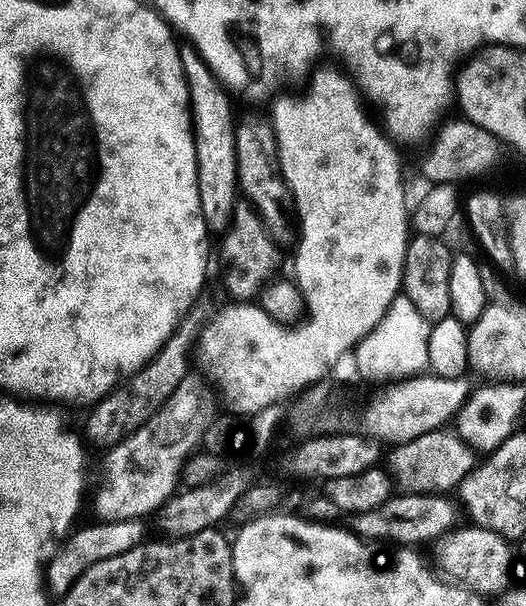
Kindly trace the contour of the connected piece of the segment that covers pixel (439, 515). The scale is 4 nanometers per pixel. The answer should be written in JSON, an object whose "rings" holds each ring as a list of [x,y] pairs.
{"rings":[[[400,492],[386,499],[376,508],[353,513],[350,529],[359,538],[371,540],[376,544],[388,544],[384,542],[396,542],[392,544],[425,542],[426,544],[453,529],[455,522],[452,521],[456,516],[452,512],[452,506],[447,502],[448,500],[447,497],[439,494],[405,494]]]}

